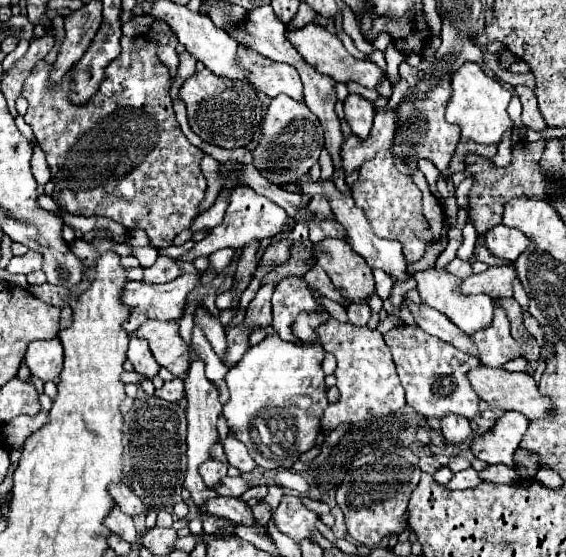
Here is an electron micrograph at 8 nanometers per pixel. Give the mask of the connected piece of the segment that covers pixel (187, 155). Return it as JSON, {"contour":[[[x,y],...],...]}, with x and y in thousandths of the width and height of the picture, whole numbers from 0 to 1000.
{"contour":[[[217,65],[214,97],[186,122],[186,144],[154,187],[125,187],[129,122],[104,151],[90,147],[94,115],[69,108],[41,151],[41,172],[51,183],[44,219],[58,230],[65,259],[83,280],[90,320],[97,327],[94,359],[122,384],[136,388],[186,388],[221,409],[253,409],[274,442],[302,442],[306,427],[337,406],[355,384],[366,323],[352,302],[359,269],[341,262],[320,241],[299,172],[302,136],[299,122],[277,104],[277,79],[256,65]]]}

